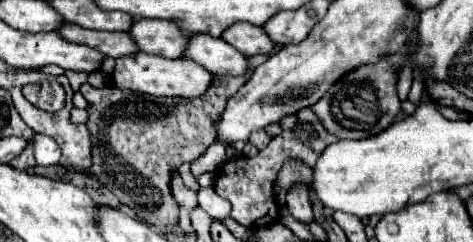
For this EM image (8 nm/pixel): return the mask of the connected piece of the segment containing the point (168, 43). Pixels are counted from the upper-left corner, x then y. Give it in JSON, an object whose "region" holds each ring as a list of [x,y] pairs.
{"region":[[[138,19],[132,23],[128,33],[138,51],[150,55],[178,59],[186,47],[186,35],[176,27],[176,23],[164,19]]]}

